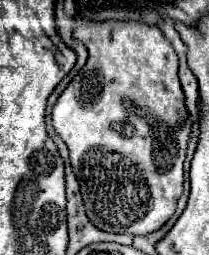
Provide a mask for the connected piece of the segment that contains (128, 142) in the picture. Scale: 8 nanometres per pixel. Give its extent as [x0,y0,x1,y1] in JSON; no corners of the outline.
[51,22,193,234]

